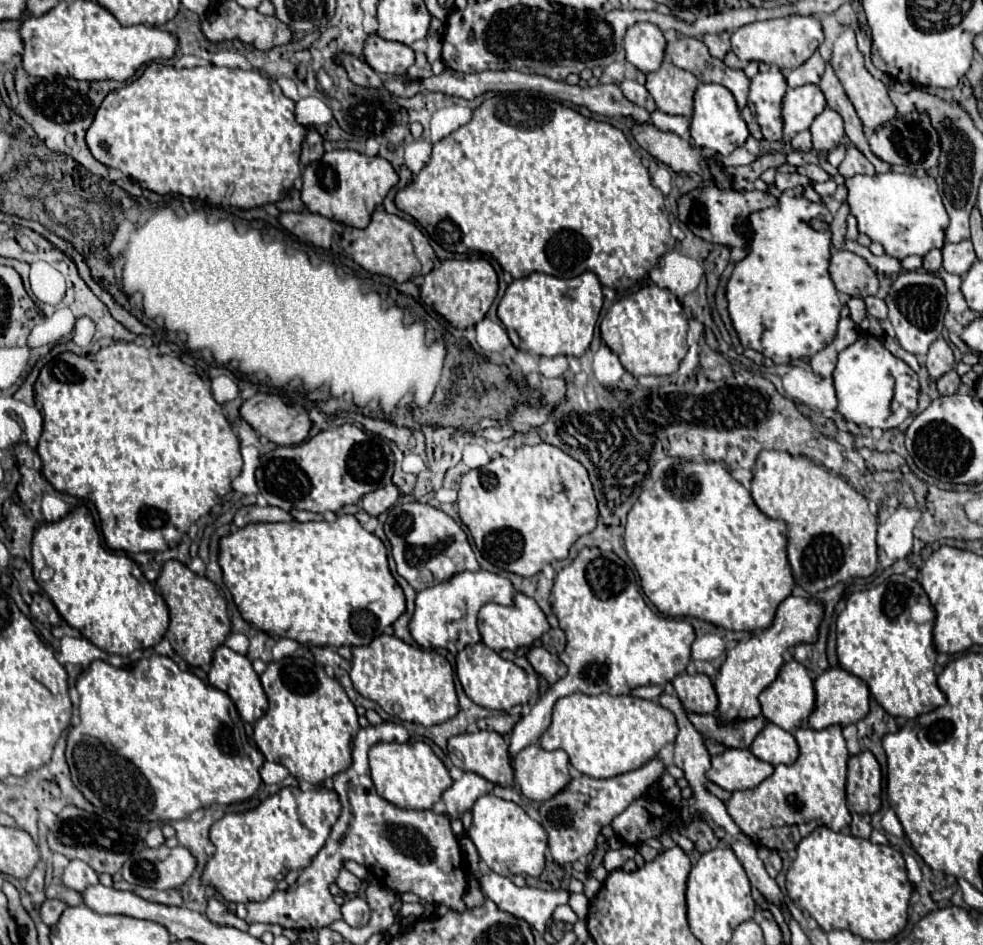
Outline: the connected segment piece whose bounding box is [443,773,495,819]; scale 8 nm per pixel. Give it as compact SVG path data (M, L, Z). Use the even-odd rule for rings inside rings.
M465 773L459 781L455 781L445 793L443 793L443 801L447 805L447 815L451 819L461 817L465 811L471 809L471 805L481 797L491 793L495 787L495 783L487 781L485 777L477 775L477 773Z

